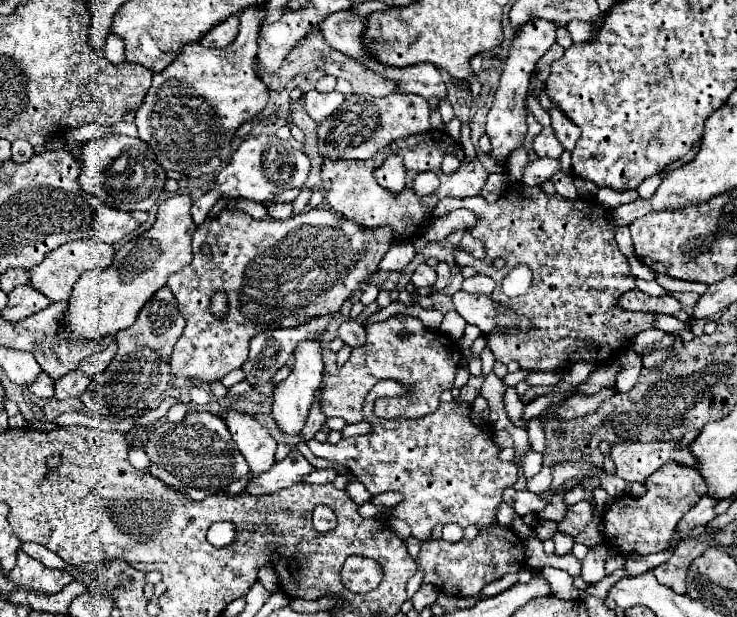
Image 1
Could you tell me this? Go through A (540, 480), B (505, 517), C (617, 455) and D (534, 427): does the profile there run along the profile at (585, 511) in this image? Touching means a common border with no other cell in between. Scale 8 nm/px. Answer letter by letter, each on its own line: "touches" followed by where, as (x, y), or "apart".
A: apart
B: apart
C: apart
D: apart

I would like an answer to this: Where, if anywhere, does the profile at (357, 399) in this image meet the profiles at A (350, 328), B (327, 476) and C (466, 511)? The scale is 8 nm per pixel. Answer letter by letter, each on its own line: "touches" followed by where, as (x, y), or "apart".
A: touches (365, 339)
B: apart
C: touches (401, 419)

